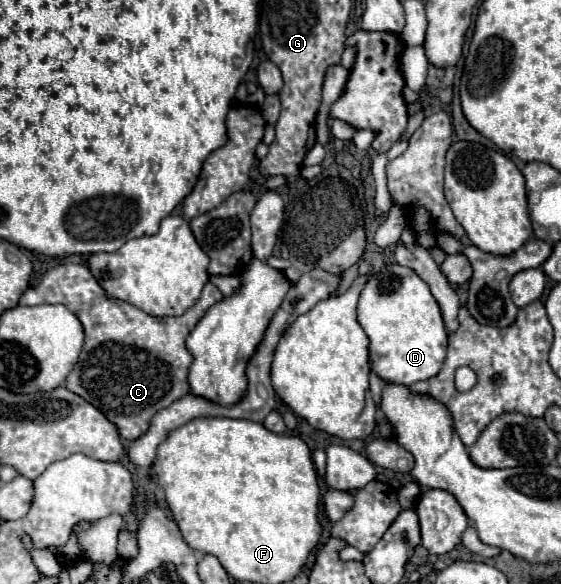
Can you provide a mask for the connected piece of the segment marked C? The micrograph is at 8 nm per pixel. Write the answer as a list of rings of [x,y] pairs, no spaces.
[[[61,263],[49,269],[37,287],[29,287],[19,303],[63,303],[77,315],[85,329],[85,345],[65,387],[97,407],[117,427],[121,439],[133,441],[147,431],[147,423],[155,411],[169,407],[179,395],[187,395],[187,373],[193,357],[185,349],[185,339],[207,309],[219,299],[223,299],[221,291],[213,283],[207,283],[197,303],[183,315],[153,317],[125,301],[107,297],[85,265]]]

